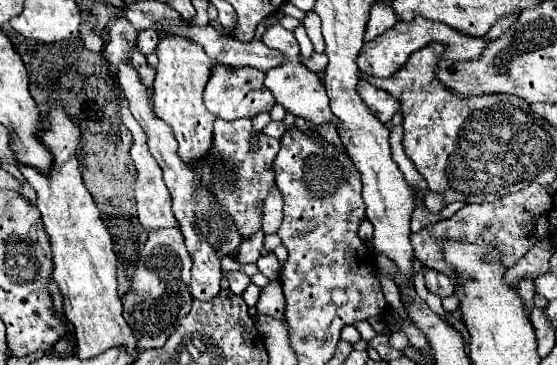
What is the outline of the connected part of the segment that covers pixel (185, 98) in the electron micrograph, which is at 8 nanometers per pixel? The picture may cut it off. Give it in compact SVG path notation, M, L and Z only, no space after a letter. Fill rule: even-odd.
M180 35L162 39L158 45L158 57L160 57L160 63L156 67L154 95L152 95L154 111L162 121L166 121L172 127L172 133L178 141L180 159L190 169L194 169L194 165L198 165L208 155L212 147L212 137L214 137L212 123L216 115L212 115L202 101L202 93L210 79L214 61L202 51L202 45Z

